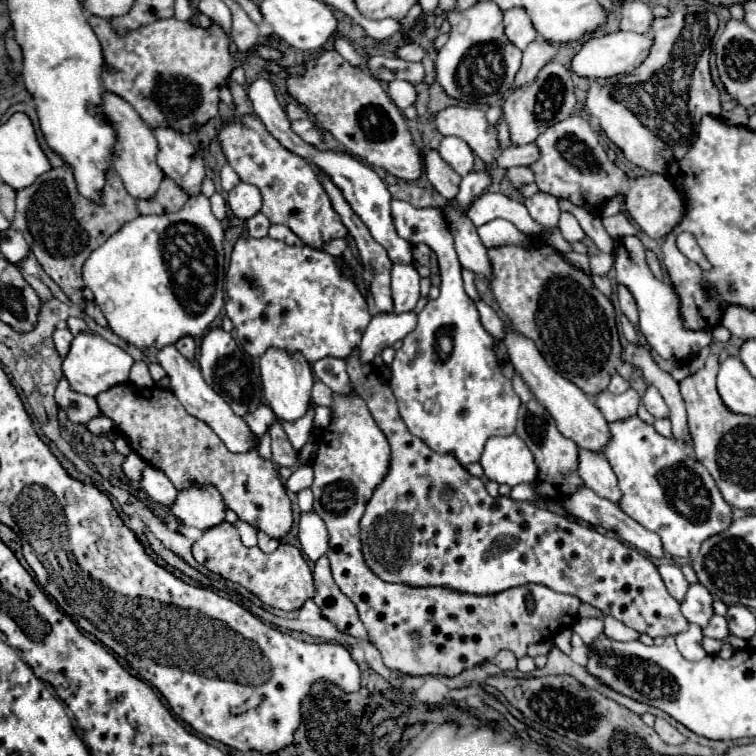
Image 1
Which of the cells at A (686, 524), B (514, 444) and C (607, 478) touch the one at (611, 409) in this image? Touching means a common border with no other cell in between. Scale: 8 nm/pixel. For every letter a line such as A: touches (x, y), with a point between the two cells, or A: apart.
A: touches (623, 419)
B: apart
C: apart

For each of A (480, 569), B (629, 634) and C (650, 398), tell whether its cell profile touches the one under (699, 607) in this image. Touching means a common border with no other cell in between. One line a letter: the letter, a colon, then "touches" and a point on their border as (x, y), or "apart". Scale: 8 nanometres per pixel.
A: touches (683, 614)
B: apart
C: apart

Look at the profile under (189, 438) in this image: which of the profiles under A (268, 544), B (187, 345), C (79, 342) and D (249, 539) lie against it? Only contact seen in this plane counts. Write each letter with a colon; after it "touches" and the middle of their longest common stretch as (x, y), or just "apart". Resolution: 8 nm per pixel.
A: touches (269, 535)
B: apart
C: touches (111, 387)
D: touches (249, 524)

